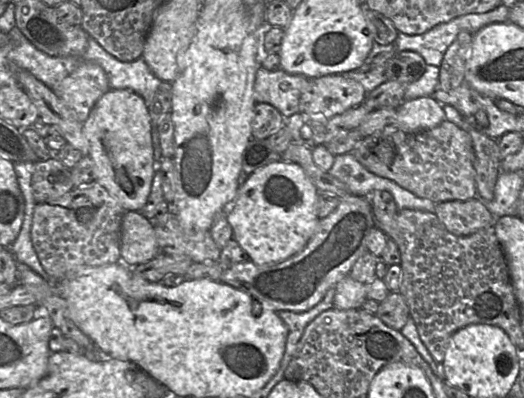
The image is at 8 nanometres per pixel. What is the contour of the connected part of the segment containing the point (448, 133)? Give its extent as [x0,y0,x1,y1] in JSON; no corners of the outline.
[349,119,476,203]

